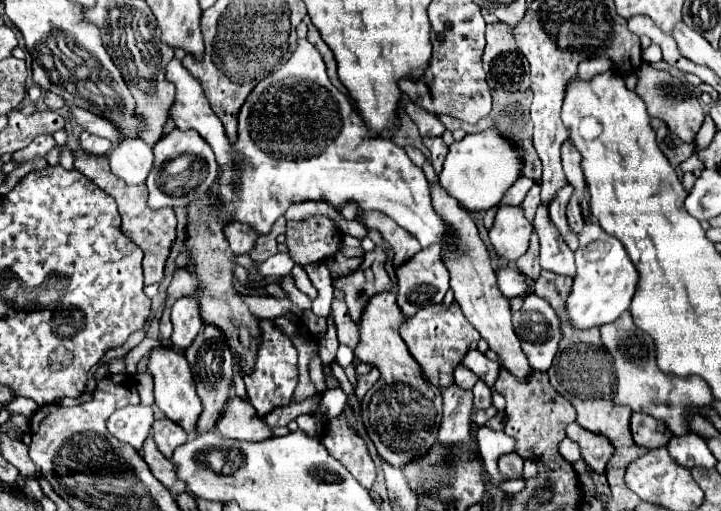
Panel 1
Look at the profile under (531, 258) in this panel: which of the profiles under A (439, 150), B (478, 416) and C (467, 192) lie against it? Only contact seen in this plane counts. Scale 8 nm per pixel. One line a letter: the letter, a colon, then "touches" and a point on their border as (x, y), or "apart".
A: apart
B: apart
C: apart

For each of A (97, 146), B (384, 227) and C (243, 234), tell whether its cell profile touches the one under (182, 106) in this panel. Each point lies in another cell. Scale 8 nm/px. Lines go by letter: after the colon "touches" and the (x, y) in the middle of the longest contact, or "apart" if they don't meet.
A: apart
B: touches (396, 223)
C: touches (244, 223)

